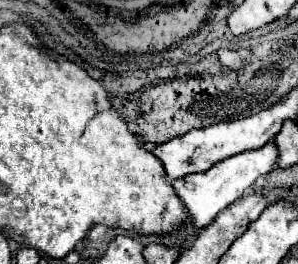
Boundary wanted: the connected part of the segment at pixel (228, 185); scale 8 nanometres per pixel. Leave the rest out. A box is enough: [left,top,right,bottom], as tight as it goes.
[171,139,279,229]

